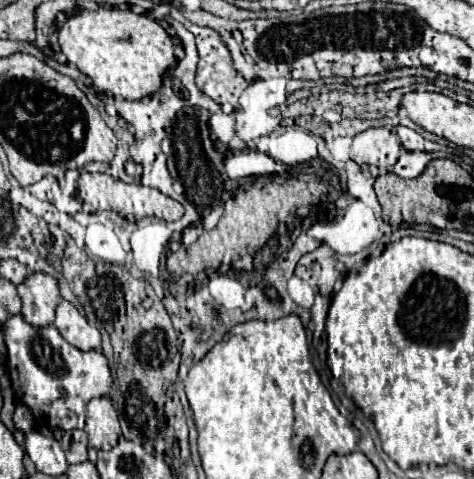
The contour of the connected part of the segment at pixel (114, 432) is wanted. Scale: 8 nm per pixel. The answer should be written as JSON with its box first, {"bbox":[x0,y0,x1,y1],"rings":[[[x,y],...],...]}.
{"bbox":[84,396,122,450],"rings":[[[108,396],[88,402],[84,432],[88,434],[88,446],[96,450],[110,450],[118,444],[122,435],[119,417]]]}

